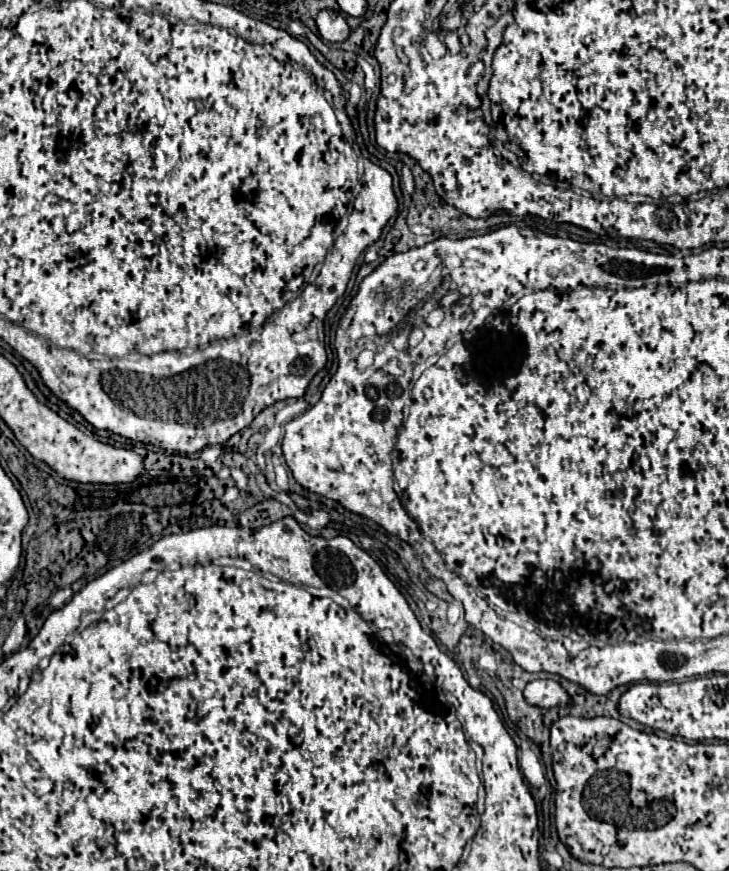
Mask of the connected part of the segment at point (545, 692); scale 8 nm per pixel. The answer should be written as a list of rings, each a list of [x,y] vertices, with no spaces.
[[[536,679],[524,687],[524,699],[540,709],[554,709],[568,705],[572,699],[568,691],[554,679]]]

